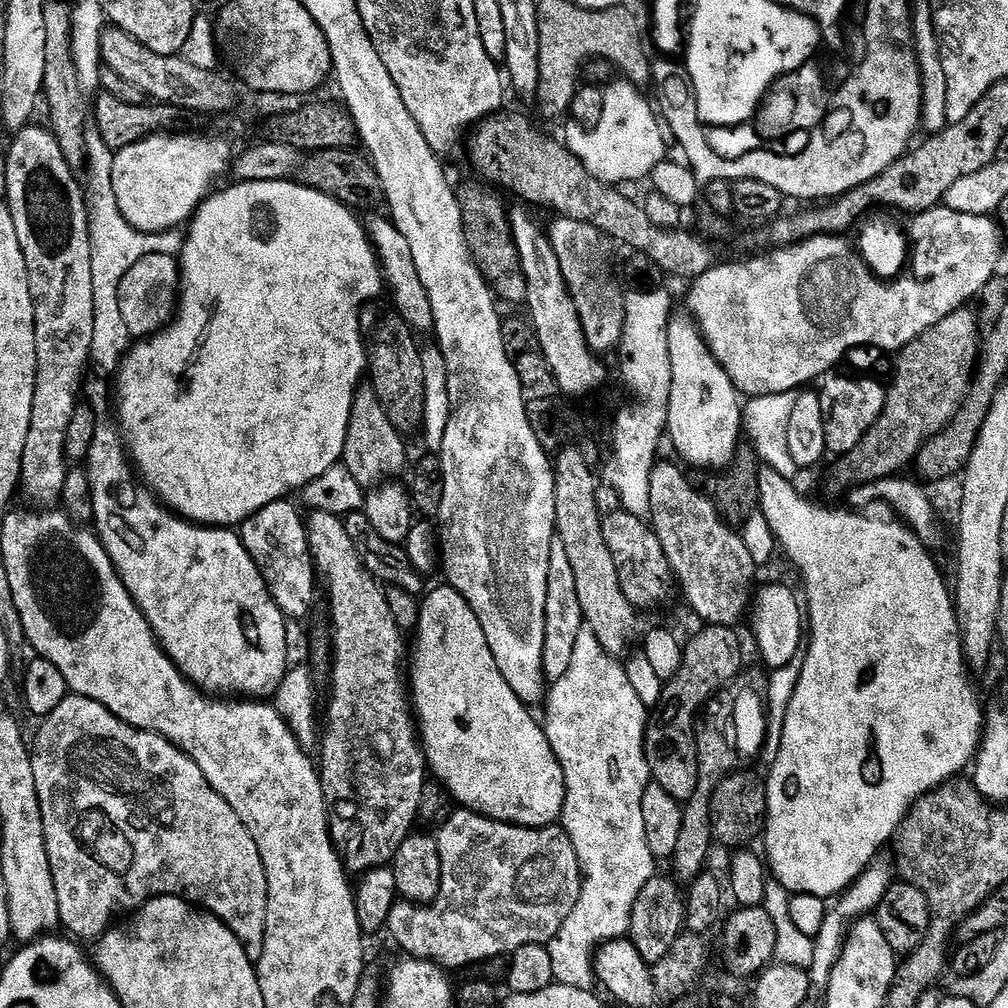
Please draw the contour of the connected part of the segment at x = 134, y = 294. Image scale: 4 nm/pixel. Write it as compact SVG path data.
M152 253L142 258L131 267L130 272L122 278L122 286L118 294L118 302L122 306L122 318L126 318L126 326L133 338L147 338L168 327L178 311L178 297L182 292L182 264L176 256L166 253Z

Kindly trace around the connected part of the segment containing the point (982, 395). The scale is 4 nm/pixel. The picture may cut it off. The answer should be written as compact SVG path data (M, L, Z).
M985 357L979 365L979 372L969 383L969 390L963 400L963 406L959 408L951 423L943 431L928 439L916 459L921 474L930 480L942 480L952 474L959 475L968 465L970 454L980 436L981 428L985 424L986 414L996 397L997 390L1003 383L1001 368L1003 363L996 357Z

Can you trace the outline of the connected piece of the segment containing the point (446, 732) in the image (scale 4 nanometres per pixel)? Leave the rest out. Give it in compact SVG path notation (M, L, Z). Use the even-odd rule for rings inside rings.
M414 642L412 652L412 680L410 676L410 699L414 705L414 715L418 721L418 735L422 741L424 755L428 758L431 775L447 788L457 805L471 808L491 820L500 820L503 824L517 824L519 828L547 828L561 819L564 810L564 770L560 759L544 732L541 721L531 716L529 705L523 704L510 690L510 682L502 678L502 670L498 670L498 662L494 662L494 654L490 654L490 642Z

